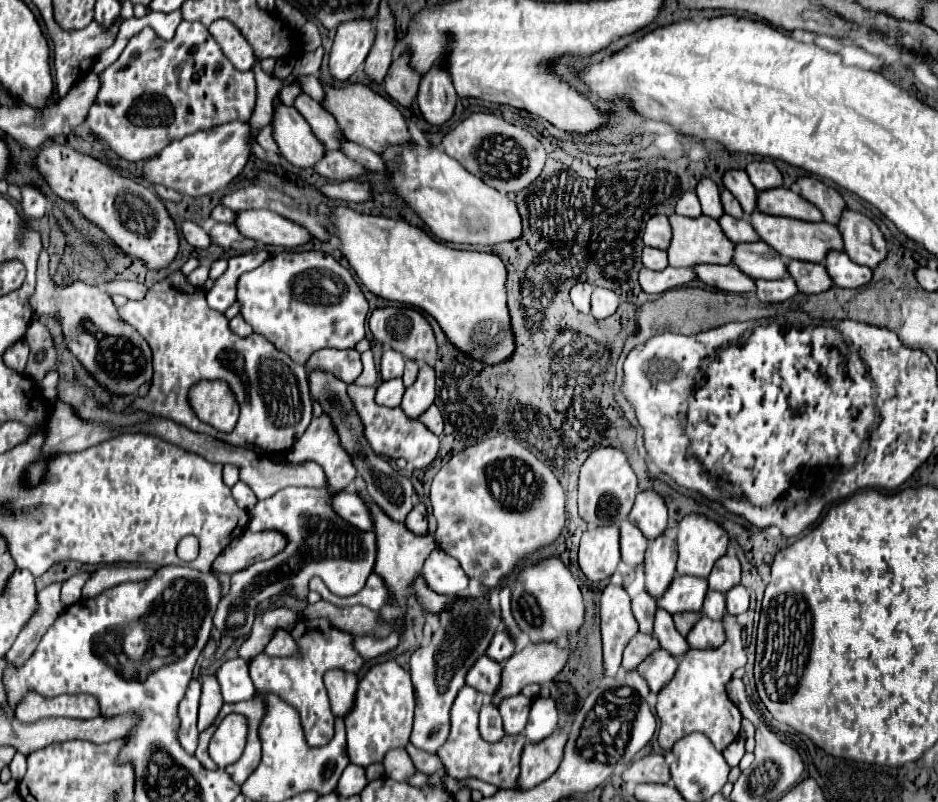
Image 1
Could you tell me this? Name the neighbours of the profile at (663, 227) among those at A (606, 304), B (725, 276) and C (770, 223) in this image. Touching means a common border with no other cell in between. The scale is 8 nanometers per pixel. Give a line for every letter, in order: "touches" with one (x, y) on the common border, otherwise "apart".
A: apart
B: apart
C: apart

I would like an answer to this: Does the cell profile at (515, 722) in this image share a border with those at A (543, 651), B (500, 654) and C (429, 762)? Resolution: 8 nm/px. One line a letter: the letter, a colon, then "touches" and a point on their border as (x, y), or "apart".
A: touches (508, 697)
B: apart
C: apart

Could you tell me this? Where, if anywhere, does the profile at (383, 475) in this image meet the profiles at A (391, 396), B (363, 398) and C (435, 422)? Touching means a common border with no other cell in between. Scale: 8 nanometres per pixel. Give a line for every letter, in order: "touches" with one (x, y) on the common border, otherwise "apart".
A: apart
B: touches (363, 428)
C: apart

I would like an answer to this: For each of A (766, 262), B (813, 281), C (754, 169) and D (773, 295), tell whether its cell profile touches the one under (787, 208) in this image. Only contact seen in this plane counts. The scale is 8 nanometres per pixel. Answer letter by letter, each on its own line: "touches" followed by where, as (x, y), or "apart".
A: apart
B: apart
C: touches (771, 188)
D: apart

